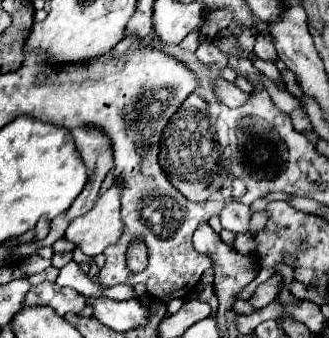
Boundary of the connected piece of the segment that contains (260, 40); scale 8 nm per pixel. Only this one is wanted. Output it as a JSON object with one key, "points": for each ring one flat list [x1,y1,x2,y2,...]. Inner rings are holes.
{"points":[[259,31,259,33,255,35,255,39,257,39,257,43,255,43,255,55,261,57,261,59,265,59,265,61,277,63,277,53,275,53,275,49,273,49,273,41,271,41,269,33]]}

